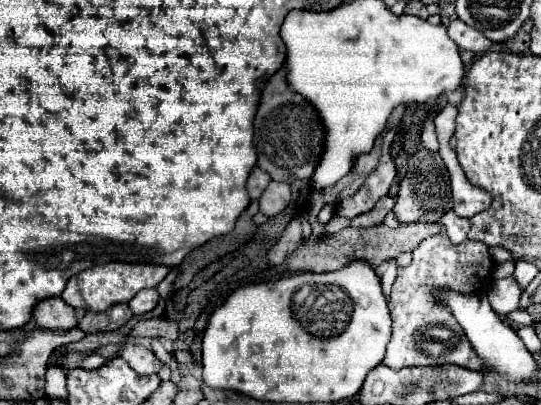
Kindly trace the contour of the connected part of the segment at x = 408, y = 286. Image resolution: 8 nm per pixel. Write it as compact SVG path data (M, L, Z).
M434 235L426 237L412 253L412 263L408 267L400 267L396 281L392 285L392 293L388 299L390 315L392 315L392 339L388 343L388 351L384 357L384 363L390 369L402 369L412 365L458 365L472 371L488 371L482 361L478 361L478 355L474 353L470 341L466 341L462 327L458 321L454 321L454 315L446 305L442 305L434 297L434 289L454 289L456 293L486 293L490 289L492 281L492 269L494 263L490 259L488 247L478 241L464 241L462 245L454 245L446 235Z

